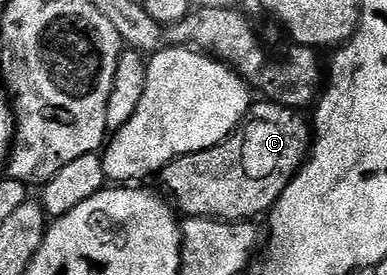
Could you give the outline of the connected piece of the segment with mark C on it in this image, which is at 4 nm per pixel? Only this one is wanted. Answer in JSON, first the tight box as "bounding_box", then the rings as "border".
{"bounding_box":[162,100,313,222],"border":[[[260,100],[260,103],[249,105],[248,113],[244,115],[239,126],[233,130],[231,136],[226,140],[222,140],[218,144],[214,144],[214,148],[206,148],[202,152],[190,152],[186,156],[178,156],[170,164],[166,164],[162,171],[162,179],[164,178],[164,186],[168,189],[167,197],[174,203],[175,209],[181,215],[190,218],[217,218],[220,222],[247,222],[249,220],[259,219],[259,214],[267,215],[275,206],[276,201],[282,196],[282,192],[290,184],[290,180],[296,173],[304,167],[308,161],[308,155],[312,148],[313,132],[307,117],[303,118],[303,113],[297,112],[293,107],[282,106],[278,102],[271,100]]]}

